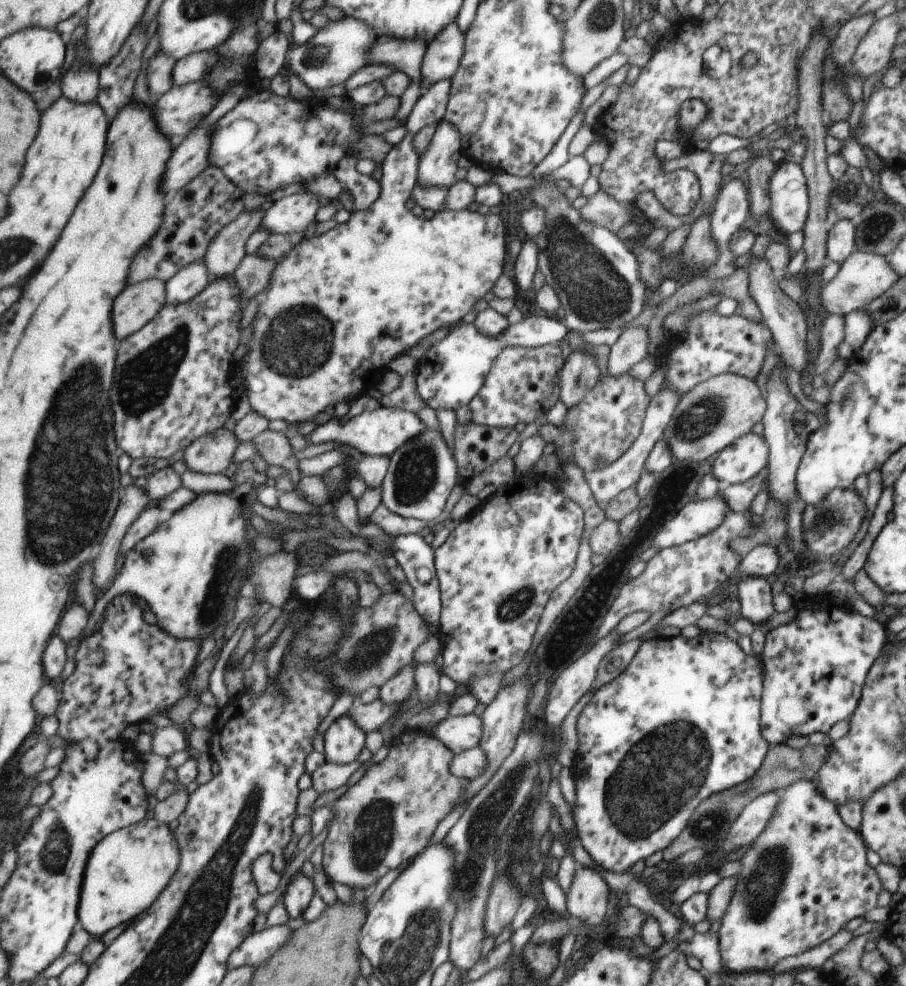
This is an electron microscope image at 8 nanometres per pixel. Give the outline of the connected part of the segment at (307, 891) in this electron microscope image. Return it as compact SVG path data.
M301 871L293 876L284 896L284 904L290 916L302 918L317 893L314 878L306 876Z

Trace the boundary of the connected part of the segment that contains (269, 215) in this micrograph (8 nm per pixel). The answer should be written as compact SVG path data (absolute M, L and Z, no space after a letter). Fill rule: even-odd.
M295 193L269 204L262 228L274 235L306 232L321 208L317 194Z

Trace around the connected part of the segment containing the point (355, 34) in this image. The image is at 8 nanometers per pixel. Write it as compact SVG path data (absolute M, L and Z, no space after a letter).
M347 16L340 20L328 22L324 28L307 43L302 46L294 44L294 22L290 18L284 18L279 24L279 29L290 36L292 48L288 52L287 66L289 66L298 77L314 90L328 90L336 84L346 84L352 80L354 75L362 68L369 66L370 52L374 50L376 36L368 28L366 20L358 20L357 17Z

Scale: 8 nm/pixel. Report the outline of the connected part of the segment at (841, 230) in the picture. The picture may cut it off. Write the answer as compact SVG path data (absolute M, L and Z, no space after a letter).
M842 219L828 229L828 256L830 260L842 263L856 250L856 227L850 219Z

